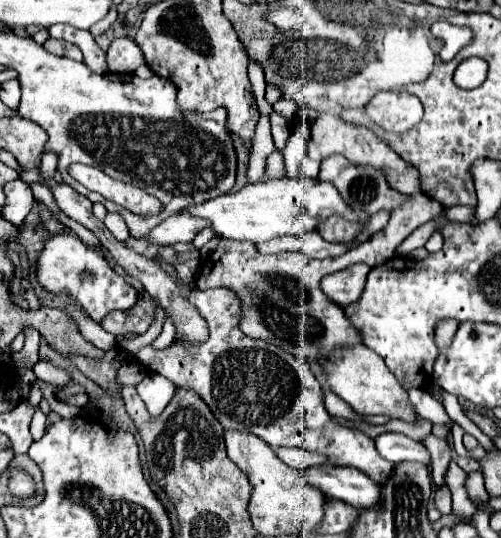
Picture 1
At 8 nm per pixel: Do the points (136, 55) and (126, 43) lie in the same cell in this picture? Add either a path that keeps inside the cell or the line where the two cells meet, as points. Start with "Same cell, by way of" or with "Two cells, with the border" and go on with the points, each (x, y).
Same cell, by way of (130, 49)

